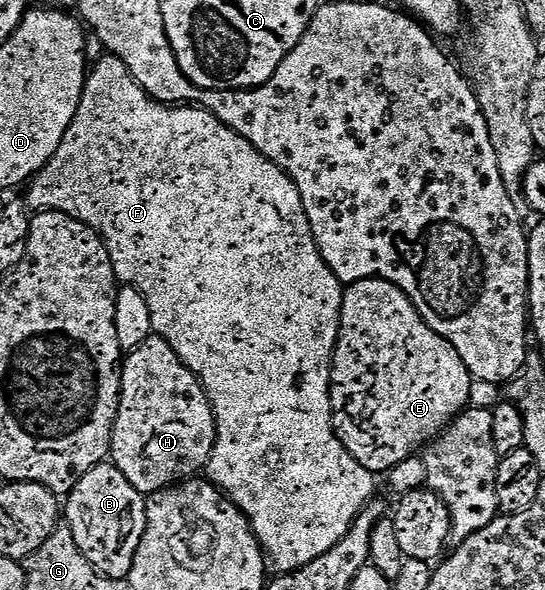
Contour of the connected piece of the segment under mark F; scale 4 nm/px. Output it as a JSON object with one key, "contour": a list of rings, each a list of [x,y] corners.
{"contour":[[[104,55],[100,61],[94,62],[93,68],[90,70],[87,86],[85,87],[85,95],[81,99],[81,107],[77,111],[77,119],[73,119],[73,127],[69,127],[69,135],[65,135],[65,143],[61,143],[61,151],[57,151],[57,155],[53,160],[41,170],[34,181],[30,182],[30,189],[29,205],[36,214],[48,211],[64,213],[89,227],[93,227],[101,234],[103,242],[109,247],[109,255],[113,259],[113,267],[117,271],[120,282],[124,286],[140,289],[145,295],[145,299],[149,301],[149,311],[153,311],[155,333],[169,343],[173,343],[173,351],[177,351],[177,355],[181,355],[183,362],[202,379],[203,385],[207,388],[209,399],[215,408],[215,418],[219,424],[217,447],[213,451],[209,466],[210,480],[214,481],[235,502],[235,506],[251,521],[253,531],[259,537],[259,542],[263,544],[263,551],[267,554],[270,564],[274,568],[276,565],[280,574],[292,573],[317,559],[321,559],[321,555],[333,551],[333,547],[337,547],[337,543],[341,543],[341,539],[345,539],[345,535],[349,535],[349,531],[355,526],[357,518],[370,506],[367,504],[375,497],[375,481],[377,481],[377,477],[376,474],[370,473],[361,463],[357,463],[357,459],[347,450],[345,443],[339,438],[338,431],[335,430],[335,408],[331,402],[331,367],[335,360],[335,349],[339,345],[339,332],[343,326],[343,294],[345,286],[321,255],[319,244],[313,235],[313,227],[309,223],[309,215],[305,211],[305,199],[301,199],[301,191],[297,187],[295,180],[284,169],[277,167],[277,163],[273,163],[273,159],[269,159],[264,153],[257,151],[257,147],[253,147],[253,143],[249,143],[249,139],[240,137],[237,131],[233,131],[233,127],[221,123],[221,119],[217,119],[215,113],[210,113],[207,109],[200,109],[193,105],[166,105],[160,101],[154,101],[145,91],[145,87],[141,87],[141,83],[137,83],[137,79],[133,79],[129,67],[125,67],[125,63],[121,58]]]}

